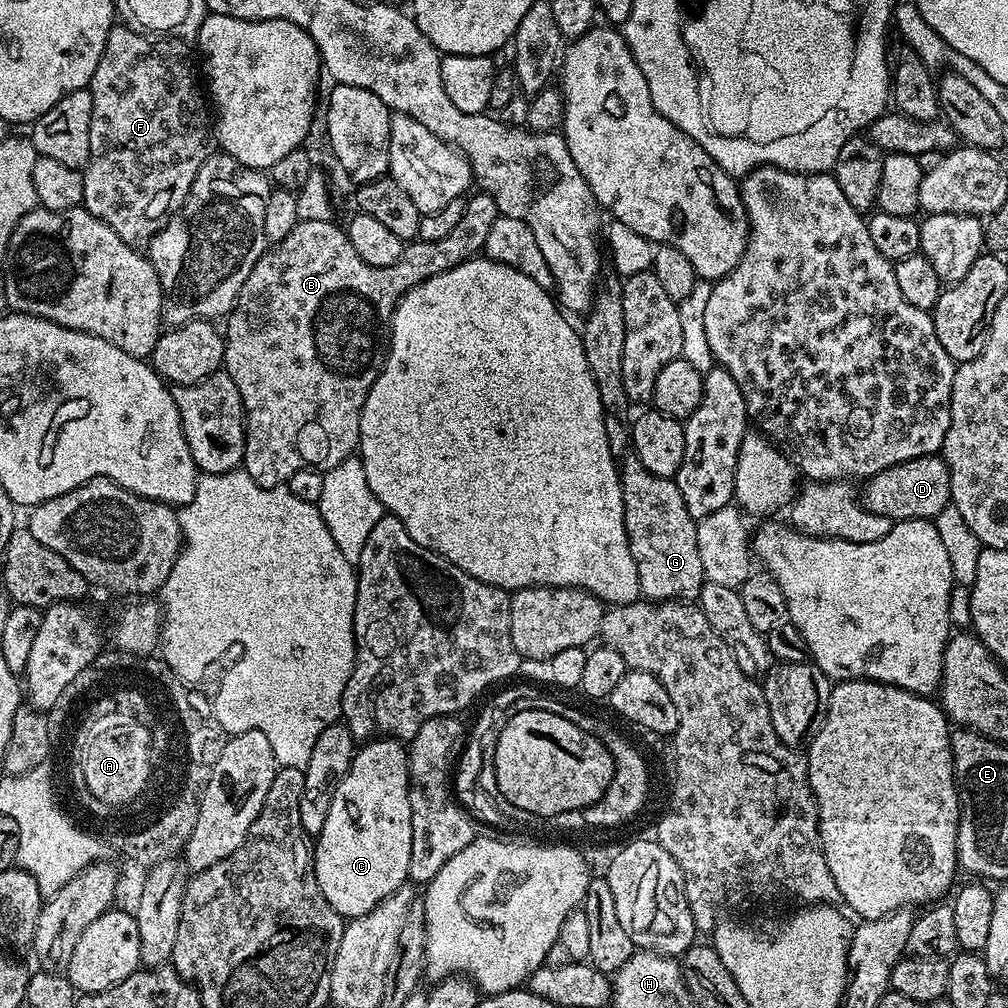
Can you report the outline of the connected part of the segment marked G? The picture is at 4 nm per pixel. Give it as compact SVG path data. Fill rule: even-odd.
M635 454L619 461L624 525L630 554L638 566L640 596L649 602L694 602L706 582L698 555L696 521L678 490L675 479L655 476L642 466Z

